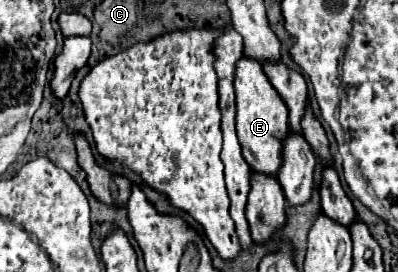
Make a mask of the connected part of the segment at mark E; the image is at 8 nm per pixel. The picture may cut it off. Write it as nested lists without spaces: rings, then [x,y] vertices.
[[[242,58],[236,64],[236,128],[242,146],[242,156],[250,164],[252,172],[276,176],[282,166],[282,144],[290,134],[288,126],[288,108],[284,108],[278,92],[268,84],[266,74],[252,60]]]

